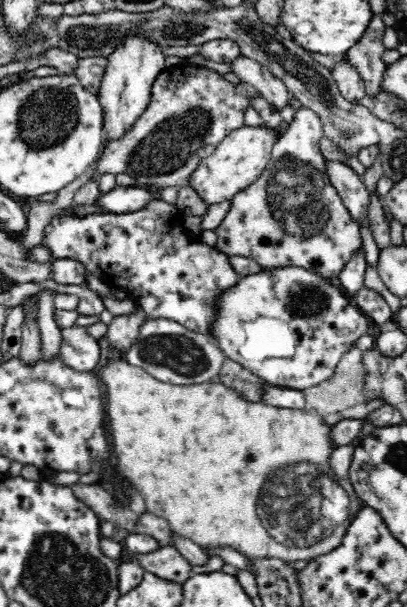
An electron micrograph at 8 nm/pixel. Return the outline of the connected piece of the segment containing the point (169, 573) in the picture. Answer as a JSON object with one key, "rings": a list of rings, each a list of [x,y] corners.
{"rings":[[[174,546],[159,547],[144,555],[127,553],[124,560],[134,561],[140,564],[144,572],[153,573],[181,587],[193,574],[193,565]]]}

